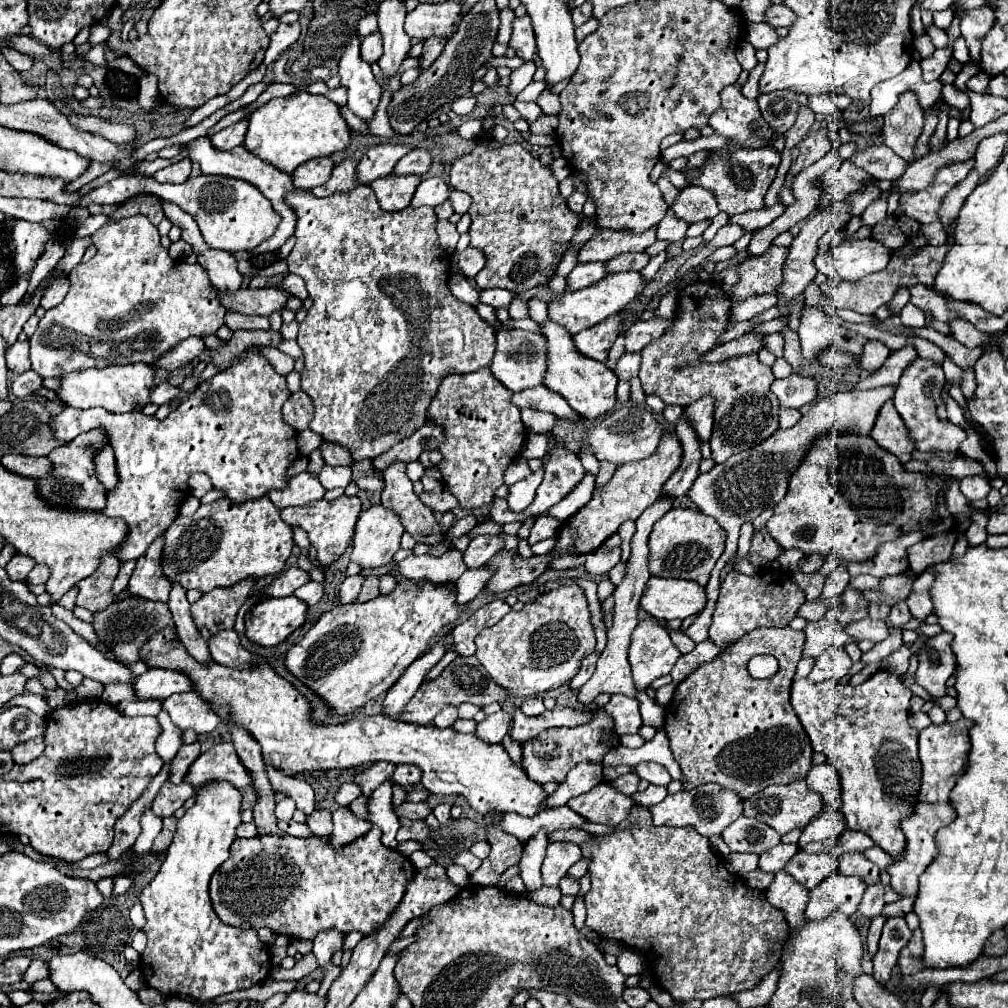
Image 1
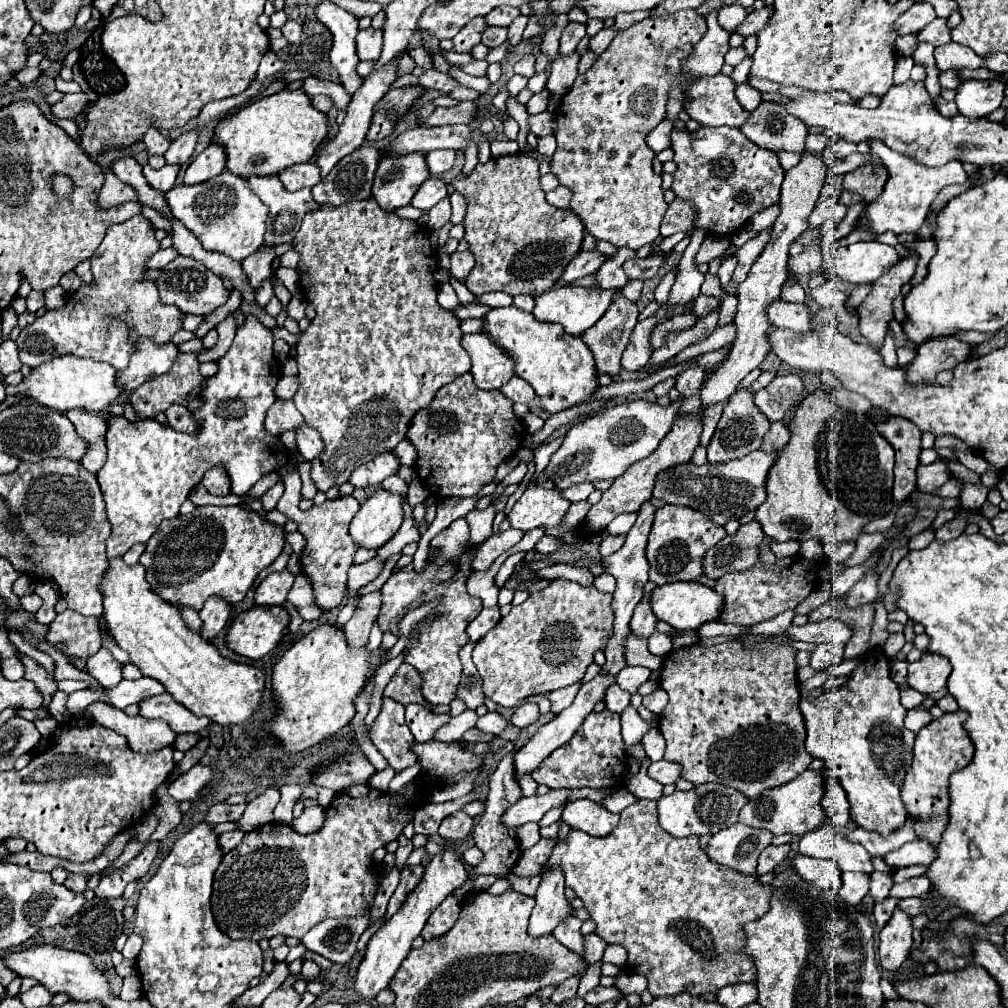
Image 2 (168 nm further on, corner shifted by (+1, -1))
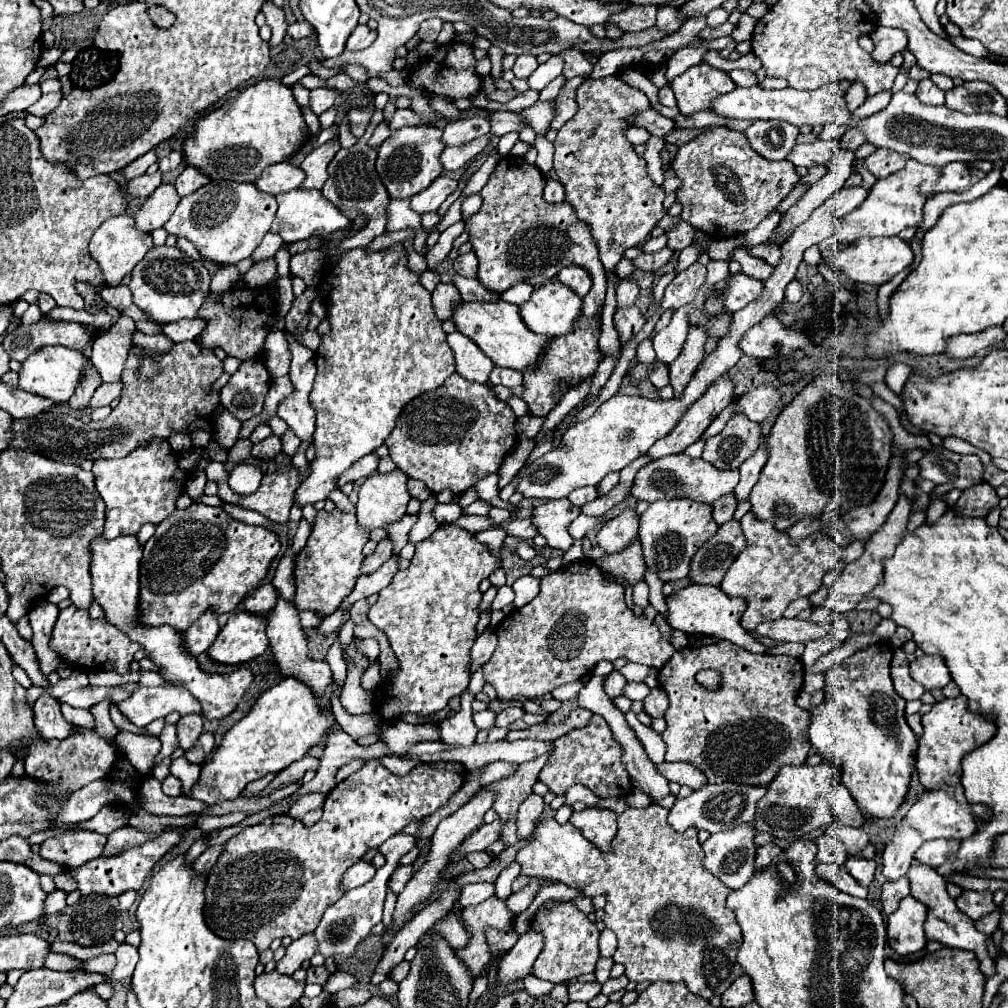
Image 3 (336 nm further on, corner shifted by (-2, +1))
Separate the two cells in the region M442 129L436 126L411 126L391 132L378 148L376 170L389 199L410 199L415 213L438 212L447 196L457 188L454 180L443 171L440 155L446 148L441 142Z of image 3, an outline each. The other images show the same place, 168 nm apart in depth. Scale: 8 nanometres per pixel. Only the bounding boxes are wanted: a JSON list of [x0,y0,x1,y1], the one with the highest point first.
[[376,126,446,199],[410,174,458,214]]

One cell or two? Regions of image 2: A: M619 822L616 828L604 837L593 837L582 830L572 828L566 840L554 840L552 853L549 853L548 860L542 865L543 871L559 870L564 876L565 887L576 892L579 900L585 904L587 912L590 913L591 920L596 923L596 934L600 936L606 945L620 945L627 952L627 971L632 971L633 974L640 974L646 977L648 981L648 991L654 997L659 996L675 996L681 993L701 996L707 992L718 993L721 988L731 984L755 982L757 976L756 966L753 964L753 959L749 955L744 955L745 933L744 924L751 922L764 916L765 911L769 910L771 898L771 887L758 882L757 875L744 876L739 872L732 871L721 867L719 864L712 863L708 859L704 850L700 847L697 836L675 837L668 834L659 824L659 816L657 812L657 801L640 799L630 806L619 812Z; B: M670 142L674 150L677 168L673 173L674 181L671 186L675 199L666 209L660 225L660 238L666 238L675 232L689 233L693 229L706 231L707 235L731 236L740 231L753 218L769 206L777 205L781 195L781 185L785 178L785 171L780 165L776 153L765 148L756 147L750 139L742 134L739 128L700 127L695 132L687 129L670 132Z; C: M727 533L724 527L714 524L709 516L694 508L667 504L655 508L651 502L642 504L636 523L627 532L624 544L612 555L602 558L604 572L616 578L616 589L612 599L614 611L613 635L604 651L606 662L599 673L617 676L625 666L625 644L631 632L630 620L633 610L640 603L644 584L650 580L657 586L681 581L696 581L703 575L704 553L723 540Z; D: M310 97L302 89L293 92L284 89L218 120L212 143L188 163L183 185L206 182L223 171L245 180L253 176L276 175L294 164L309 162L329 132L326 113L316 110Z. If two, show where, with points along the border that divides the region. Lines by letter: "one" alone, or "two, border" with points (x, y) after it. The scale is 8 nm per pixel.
A: one
B: two, border (675, 199), (680, 198), (691, 207), (693, 211), (693, 228)
C: two, border (657, 508), (653, 512), (644, 549), (648, 562), (649, 579)
D: two, border (212, 143), (215, 142), (224, 152), (225, 170)

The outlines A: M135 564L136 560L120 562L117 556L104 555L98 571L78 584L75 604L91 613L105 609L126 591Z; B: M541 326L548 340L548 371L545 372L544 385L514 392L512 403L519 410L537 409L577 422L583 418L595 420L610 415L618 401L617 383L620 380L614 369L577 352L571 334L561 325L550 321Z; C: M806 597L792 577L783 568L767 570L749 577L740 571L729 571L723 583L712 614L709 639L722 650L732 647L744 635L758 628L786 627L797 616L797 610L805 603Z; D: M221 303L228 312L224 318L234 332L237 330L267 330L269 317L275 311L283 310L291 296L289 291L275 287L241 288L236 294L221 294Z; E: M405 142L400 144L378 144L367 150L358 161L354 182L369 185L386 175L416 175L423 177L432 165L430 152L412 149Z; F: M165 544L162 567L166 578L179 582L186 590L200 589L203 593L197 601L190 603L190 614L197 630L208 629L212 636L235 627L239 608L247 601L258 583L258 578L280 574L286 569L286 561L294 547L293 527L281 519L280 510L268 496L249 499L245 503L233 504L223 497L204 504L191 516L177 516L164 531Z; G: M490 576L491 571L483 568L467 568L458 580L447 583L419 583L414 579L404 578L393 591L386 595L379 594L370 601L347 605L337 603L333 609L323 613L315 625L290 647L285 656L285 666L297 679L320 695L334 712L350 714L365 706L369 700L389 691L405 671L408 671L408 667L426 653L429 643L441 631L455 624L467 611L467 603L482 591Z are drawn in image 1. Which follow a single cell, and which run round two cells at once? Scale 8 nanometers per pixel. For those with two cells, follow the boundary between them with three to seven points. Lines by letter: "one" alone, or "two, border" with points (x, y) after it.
A: two, border (120, 562), (116, 576), (109, 588), (109, 591), (115, 598)
B: two, border (543, 385), (559, 393), (582, 418)
C: one
D: two, border (228, 311), (235, 310), (250, 316), (260, 315), (267, 318)
E: two, border (412, 149), (392, 167), (392, 173)
F: two, border (257, 578), (252, 576), (243, 578), (228, 586), (212, 588), (203, 594)
G: two, border (458, 580), (458, 600), (466, 604)

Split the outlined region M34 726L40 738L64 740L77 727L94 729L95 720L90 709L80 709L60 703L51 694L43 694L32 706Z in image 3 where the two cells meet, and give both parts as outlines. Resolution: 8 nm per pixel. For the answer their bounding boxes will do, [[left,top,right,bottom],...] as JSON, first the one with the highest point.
[[32,694,74,740],[60,703,96,729]]

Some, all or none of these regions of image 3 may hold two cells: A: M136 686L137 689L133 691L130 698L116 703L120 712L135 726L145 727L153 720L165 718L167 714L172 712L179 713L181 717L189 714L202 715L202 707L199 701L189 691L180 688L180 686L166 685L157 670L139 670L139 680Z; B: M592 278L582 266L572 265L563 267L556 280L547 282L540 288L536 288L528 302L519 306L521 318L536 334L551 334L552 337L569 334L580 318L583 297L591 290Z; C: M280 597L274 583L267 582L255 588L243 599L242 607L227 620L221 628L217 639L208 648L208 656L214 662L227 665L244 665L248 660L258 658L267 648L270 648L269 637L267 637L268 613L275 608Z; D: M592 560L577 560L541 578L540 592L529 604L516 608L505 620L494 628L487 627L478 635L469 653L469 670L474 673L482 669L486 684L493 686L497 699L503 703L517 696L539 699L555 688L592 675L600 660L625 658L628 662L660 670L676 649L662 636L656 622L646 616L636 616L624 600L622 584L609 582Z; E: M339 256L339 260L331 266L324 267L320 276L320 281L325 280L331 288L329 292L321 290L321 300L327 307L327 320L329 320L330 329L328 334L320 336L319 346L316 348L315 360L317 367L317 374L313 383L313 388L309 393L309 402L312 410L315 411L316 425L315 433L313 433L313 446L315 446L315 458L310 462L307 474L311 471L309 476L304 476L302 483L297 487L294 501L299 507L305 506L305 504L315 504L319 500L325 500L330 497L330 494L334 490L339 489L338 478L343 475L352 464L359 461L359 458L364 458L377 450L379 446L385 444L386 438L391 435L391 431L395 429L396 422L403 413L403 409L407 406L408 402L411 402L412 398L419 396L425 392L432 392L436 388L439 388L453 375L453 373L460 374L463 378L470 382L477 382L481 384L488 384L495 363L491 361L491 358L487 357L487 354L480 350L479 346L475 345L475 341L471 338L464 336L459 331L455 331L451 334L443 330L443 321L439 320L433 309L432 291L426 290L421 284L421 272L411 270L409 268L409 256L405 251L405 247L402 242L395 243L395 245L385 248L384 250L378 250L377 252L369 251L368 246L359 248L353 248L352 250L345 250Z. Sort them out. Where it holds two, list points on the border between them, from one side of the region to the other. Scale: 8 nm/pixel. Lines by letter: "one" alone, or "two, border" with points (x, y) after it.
A: two, border (165, 685), (151, 686), (137, 687)
B: two, border (556, 280), (567, 285), (582, 297)
C: two, border (242, 607), (248, 612), (267, 615)
D: two, border (494, 629), (497, 639), (496, 645), (490, 657), (481, 666), (482, 668)
E: two, border (448, 334), (446, 336), (446, 343), (454, 356), (456, 372)

